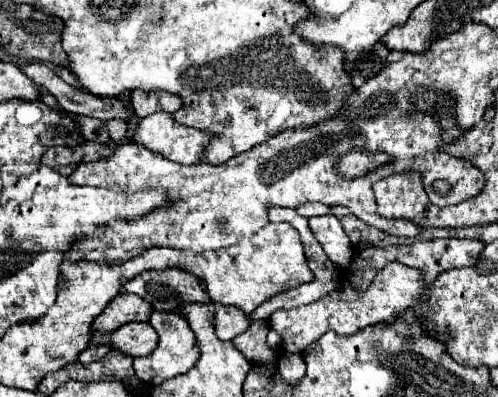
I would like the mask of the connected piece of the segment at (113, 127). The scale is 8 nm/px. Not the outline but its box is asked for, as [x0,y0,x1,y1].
[104,118,128,142]

